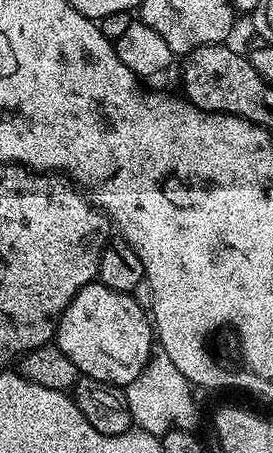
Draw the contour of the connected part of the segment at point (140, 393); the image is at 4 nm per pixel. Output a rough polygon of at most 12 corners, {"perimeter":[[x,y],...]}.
{"perimeter":[[157,348],[125,386],[131,422],[161,437],[193,432],[190,381]]}

